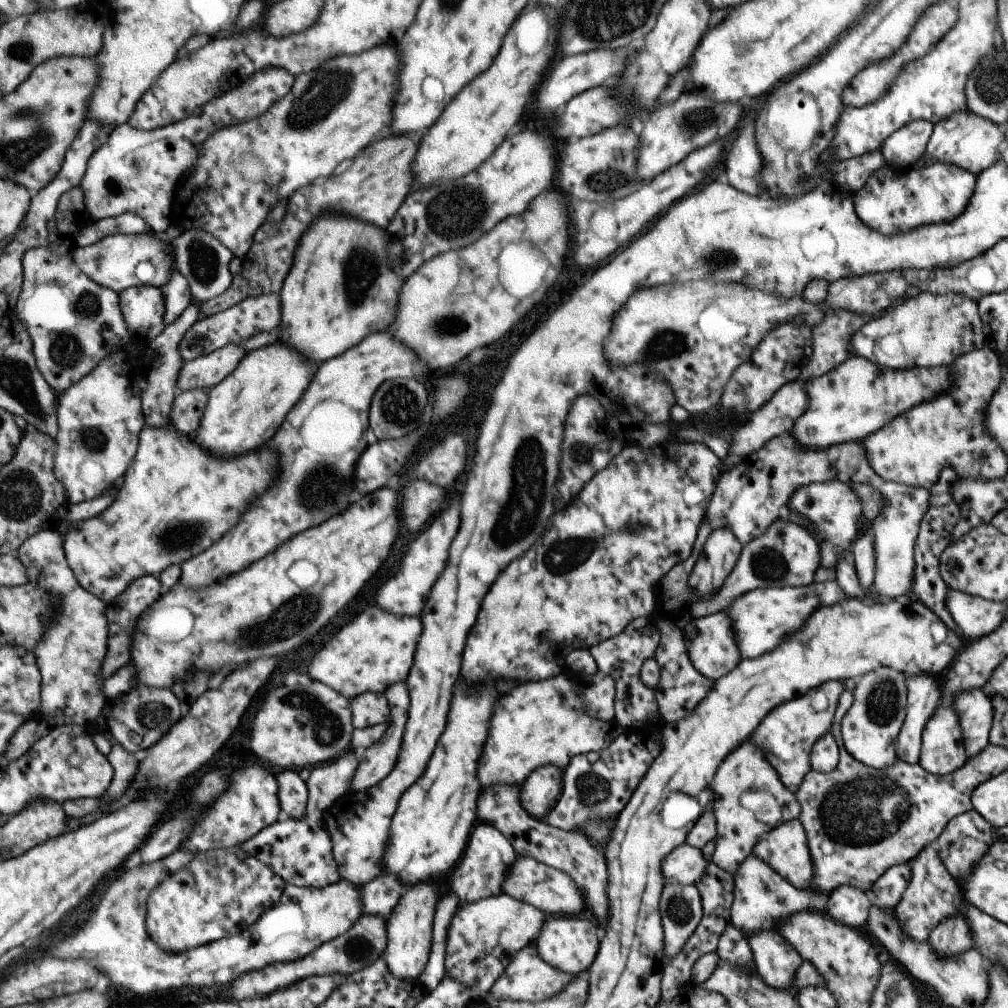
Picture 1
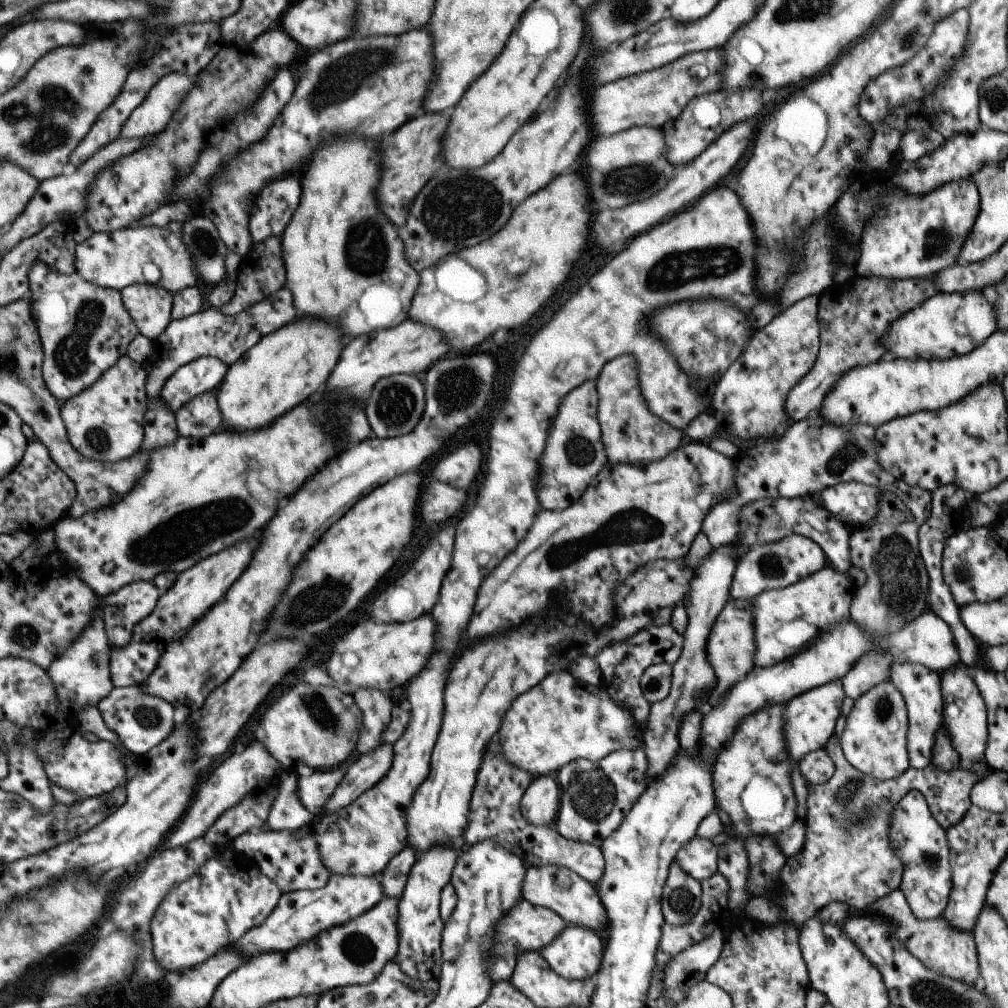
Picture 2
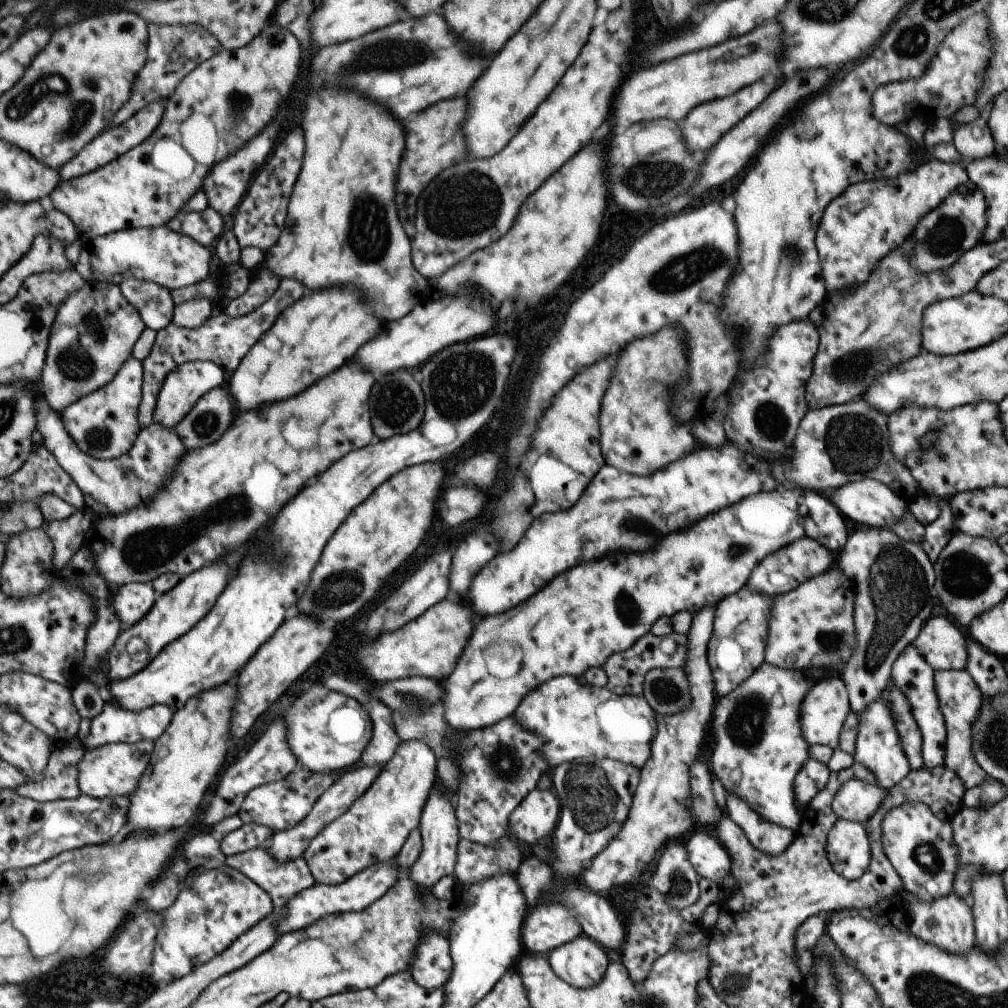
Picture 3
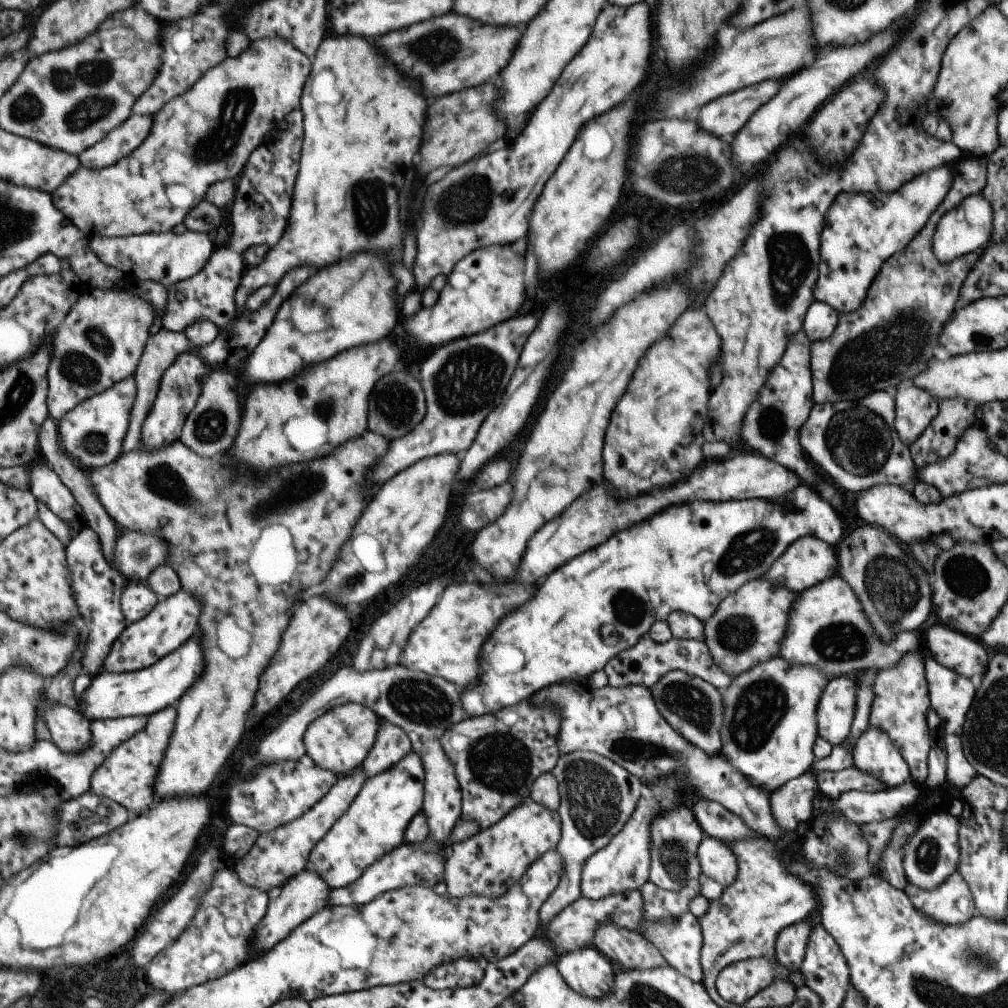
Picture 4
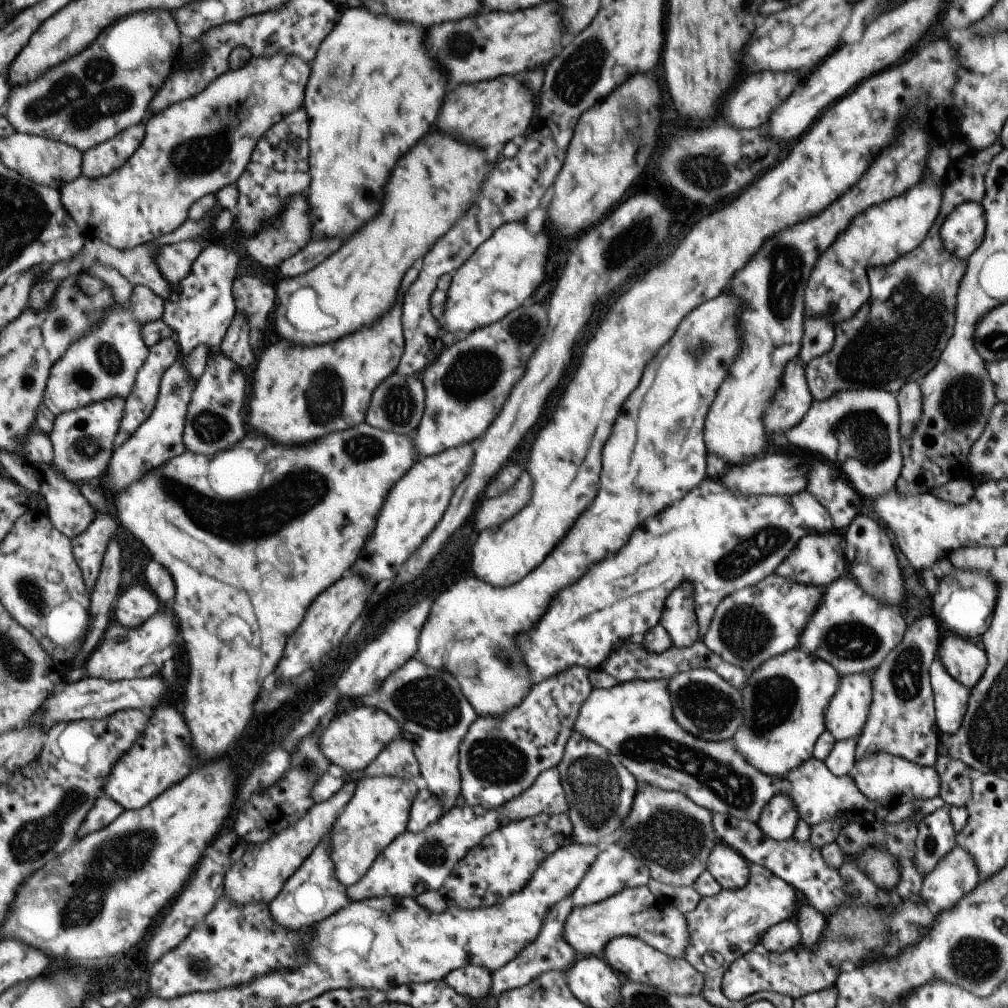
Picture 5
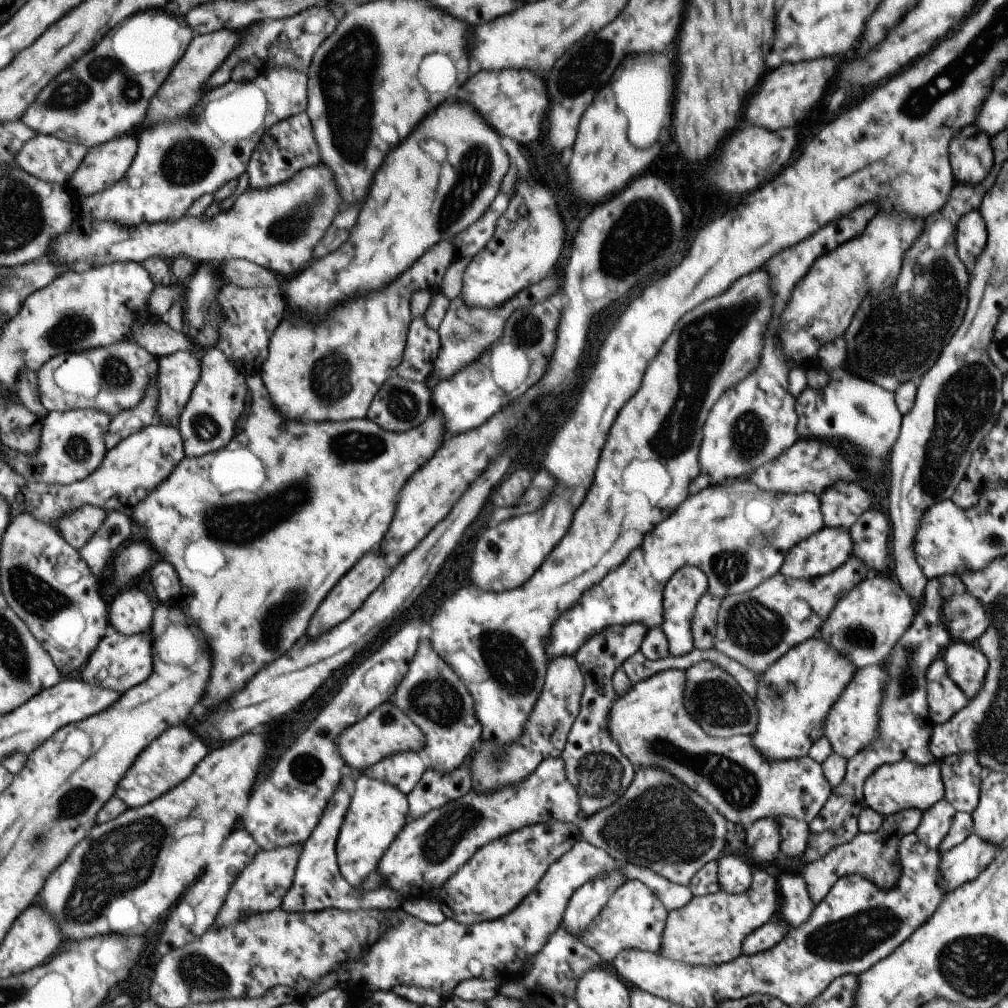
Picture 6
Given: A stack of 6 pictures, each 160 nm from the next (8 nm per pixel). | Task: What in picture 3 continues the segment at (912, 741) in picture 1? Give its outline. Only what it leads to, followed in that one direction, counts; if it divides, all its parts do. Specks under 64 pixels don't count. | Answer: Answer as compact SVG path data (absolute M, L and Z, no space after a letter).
M909 643L892 662L890 680L893 686L904 692L908 700L910 712L915 719L922 736L921 756L922 766L926 769L944 766L944 750L946 743L946 725L943 722L936 699L933 684L934 670L922 658L913 643Z

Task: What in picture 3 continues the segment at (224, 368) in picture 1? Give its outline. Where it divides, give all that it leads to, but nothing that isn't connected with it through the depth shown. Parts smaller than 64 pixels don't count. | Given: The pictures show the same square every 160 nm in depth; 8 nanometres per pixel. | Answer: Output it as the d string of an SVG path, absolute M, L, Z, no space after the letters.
M189 361L179 365L167 375L154 412L154 422L164 427L175 429L180 422L193 410L197 401L211 392L215 387L227 384L228 374L216 361Z

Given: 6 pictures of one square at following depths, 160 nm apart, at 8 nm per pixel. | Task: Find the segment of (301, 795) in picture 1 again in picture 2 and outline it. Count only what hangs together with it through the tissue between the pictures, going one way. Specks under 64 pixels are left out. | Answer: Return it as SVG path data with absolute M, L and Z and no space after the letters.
M295 773L283 774L280 782L280 793L273 802L268 818L271 831L294 832L302 826L313 822L314 814L305 808L298 795L298 780Z

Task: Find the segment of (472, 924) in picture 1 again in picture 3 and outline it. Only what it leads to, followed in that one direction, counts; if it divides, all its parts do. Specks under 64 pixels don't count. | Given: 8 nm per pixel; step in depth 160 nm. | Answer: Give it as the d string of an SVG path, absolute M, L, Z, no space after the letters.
M545 901L527 910L519 932L525 948L542 956L581 934L578 920L565 905Z

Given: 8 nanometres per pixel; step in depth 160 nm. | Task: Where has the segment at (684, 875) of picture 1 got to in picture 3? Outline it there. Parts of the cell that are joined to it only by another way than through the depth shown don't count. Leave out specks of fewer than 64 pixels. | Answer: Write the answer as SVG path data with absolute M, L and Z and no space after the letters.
M695 832L685 842L688 861L699 877L715 882L723 882L730 874L730 858L724 846L713 836Z

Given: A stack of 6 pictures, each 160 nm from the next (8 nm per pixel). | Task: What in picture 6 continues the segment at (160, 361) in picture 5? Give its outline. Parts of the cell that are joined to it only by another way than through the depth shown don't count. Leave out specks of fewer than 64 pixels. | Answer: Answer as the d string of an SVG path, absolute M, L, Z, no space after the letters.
M157 376L152 380L152 384L146 391L146 398L139 407L123 411L116 417L112 417L112 423L106 436L106 445L109 449L115 448L132 434L162 422L156 409L159 395Z

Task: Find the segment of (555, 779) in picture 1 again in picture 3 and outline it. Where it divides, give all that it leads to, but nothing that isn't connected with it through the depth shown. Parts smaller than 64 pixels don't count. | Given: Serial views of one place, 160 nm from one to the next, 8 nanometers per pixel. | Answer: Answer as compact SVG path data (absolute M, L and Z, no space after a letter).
M535 788L528 792L523 800L510 812L508 816L508 833L494 840L493 844L479 844L460 838L456 850L456 866L451 876L456 886L468 887L479 884L485 879L501 873L515 874L520 862L525 860L522 850L527 850L538 843L546 843L552 835L558 822L559 805L553 792L540 791Z

